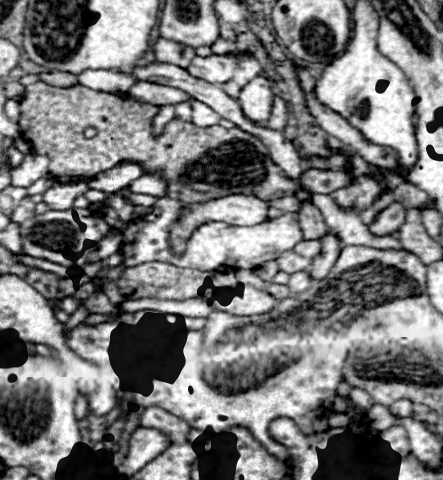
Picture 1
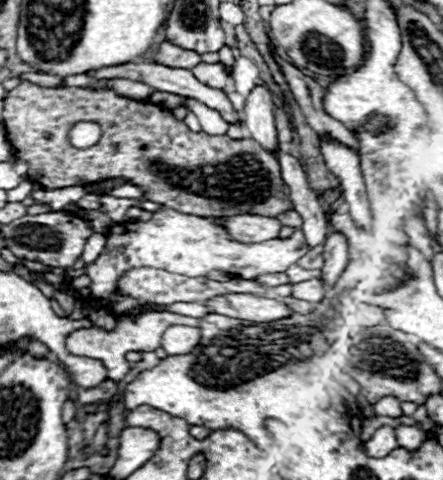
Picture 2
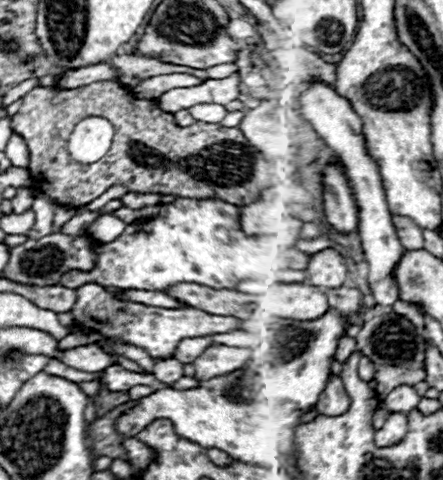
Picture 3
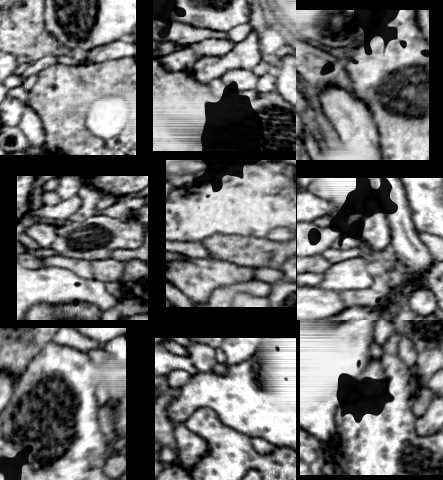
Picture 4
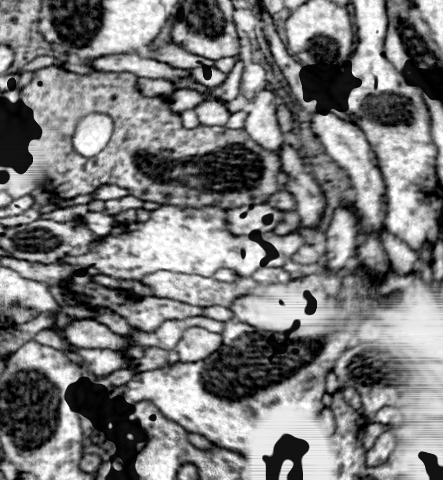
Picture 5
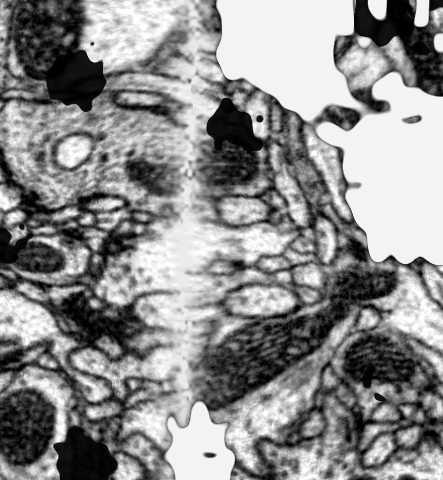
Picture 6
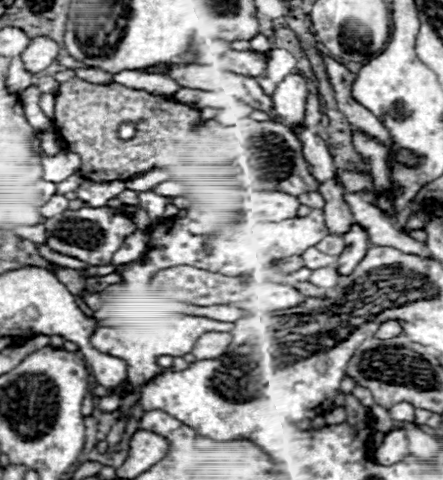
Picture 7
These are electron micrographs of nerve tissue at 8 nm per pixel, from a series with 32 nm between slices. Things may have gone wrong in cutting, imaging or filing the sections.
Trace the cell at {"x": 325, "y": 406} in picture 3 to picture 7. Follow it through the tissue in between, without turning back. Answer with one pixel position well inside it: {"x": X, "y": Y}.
{"x": 336, "y": 415}

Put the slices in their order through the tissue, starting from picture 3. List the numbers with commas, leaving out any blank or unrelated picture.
3, 4, 5, 6, 2, 7, 1

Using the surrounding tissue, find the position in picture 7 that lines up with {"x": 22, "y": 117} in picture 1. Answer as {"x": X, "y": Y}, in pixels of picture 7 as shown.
{"x": 59, "y": 112}

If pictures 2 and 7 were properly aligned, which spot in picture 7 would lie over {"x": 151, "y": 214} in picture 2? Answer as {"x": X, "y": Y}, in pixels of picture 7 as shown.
{"x": 188, "y": 211}

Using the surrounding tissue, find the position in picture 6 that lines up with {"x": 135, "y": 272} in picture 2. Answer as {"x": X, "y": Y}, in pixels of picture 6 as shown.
{"x": 144, "y": 297}

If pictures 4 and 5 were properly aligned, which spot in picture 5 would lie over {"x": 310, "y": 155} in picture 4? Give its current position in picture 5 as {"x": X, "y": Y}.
{"x": 288, "y": 174}

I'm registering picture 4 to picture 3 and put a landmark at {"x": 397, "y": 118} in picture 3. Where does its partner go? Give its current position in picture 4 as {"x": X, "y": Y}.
{"x": 412, "y": 129}

